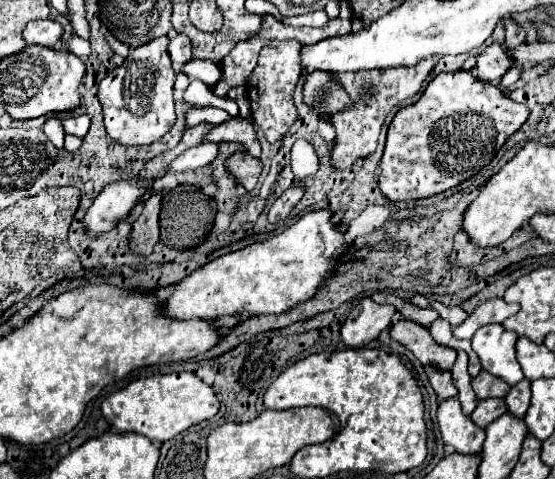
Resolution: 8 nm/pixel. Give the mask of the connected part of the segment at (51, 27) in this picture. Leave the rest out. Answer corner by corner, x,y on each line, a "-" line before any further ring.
55,19
29,21
23,31
23,39
27,45
45,45
45,47
55,47
61,35
63,35
63,27

